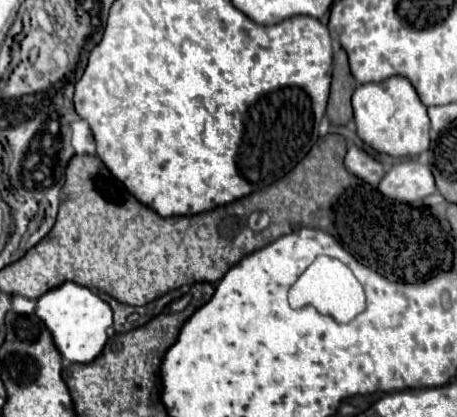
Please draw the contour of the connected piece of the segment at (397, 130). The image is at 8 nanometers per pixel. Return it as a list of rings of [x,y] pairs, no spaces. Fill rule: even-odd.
[[[395,75],[381,83],[359,85],[353,93],[353,111],[357,135],[379,153],[391,157],[415,157],[429,149],[429,117],[427,107],[419,99],[407,77]]]

